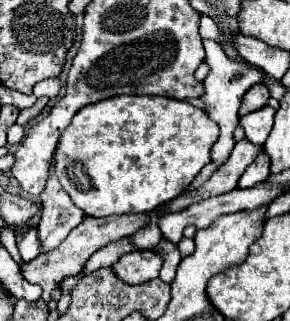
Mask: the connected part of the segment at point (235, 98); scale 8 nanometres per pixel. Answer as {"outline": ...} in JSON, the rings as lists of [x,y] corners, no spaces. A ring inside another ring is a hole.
{"outline":[[[203,39],[203,46],[205,49],[205,60],[211,68],[209,76],[205,78],[203,86],[205,86],[205,96],[201,98],[205,104],[207,104],[207,114],[211,120],[217,122],[221,134],[219,134],[219,140],[215,142],[213,150],[211,150],[211,156],[213,156],[213,162],[217,164],[225,164],[227,156],[231,154],[231,148],[235,146],[235,140],[233,140],[233,130],[239,122],[239,104],[241,104],[241,98],[243,94],[257,82],[263,80],[263,72],[251,64],[235,64],[233,60],[227,60],[227,56],[223,56],[219,44],[214,40]]]}

